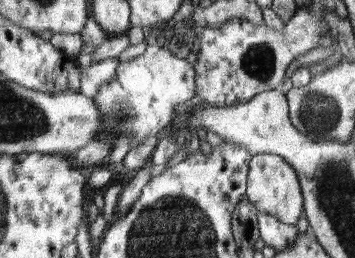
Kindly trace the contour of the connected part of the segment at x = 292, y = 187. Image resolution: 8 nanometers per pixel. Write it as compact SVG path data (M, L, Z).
M260 154L252 158L248 176L249 200L260 212L277 215L284 223L297 224L304 210L304 193L297 171L278 154Z

